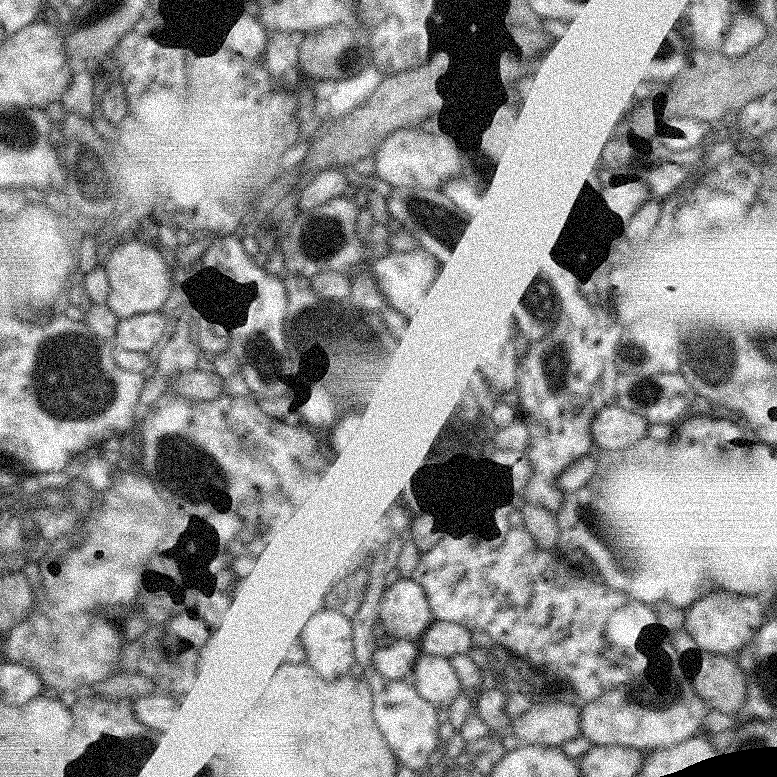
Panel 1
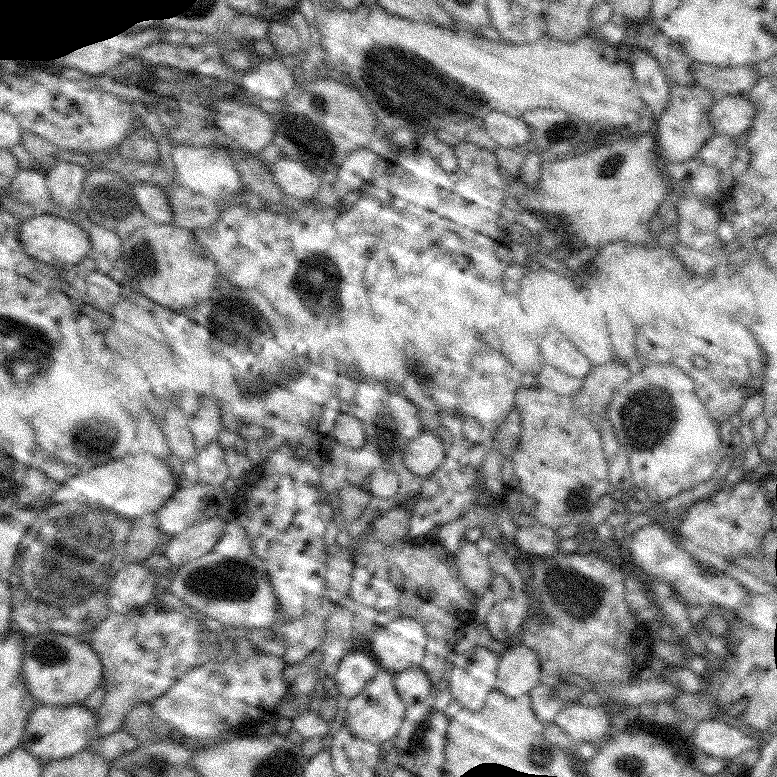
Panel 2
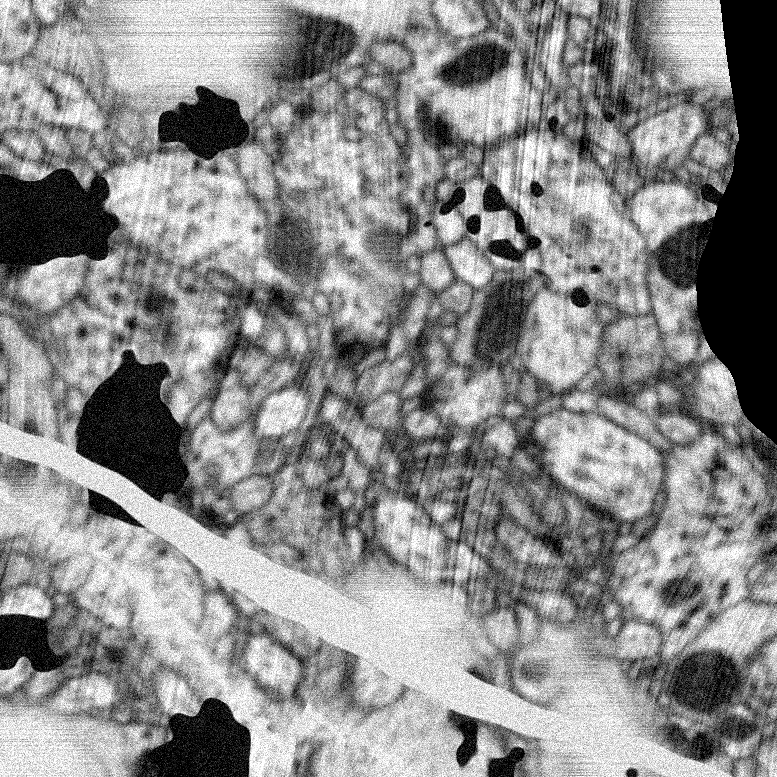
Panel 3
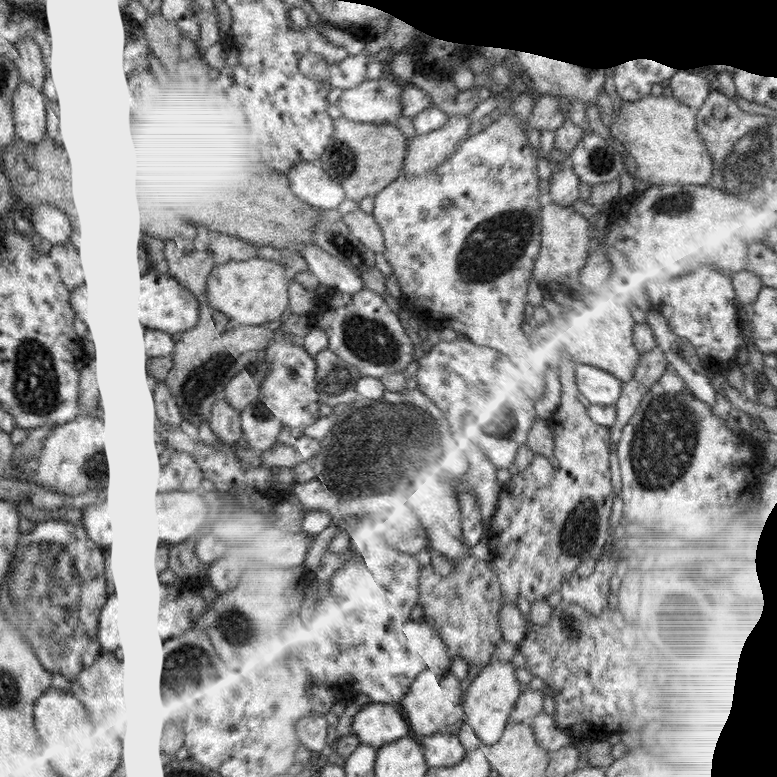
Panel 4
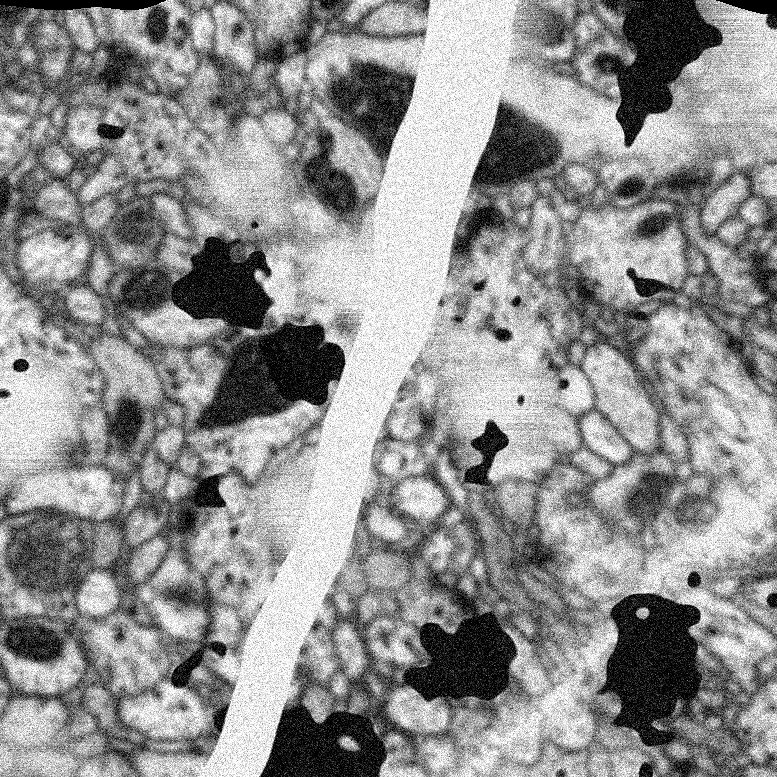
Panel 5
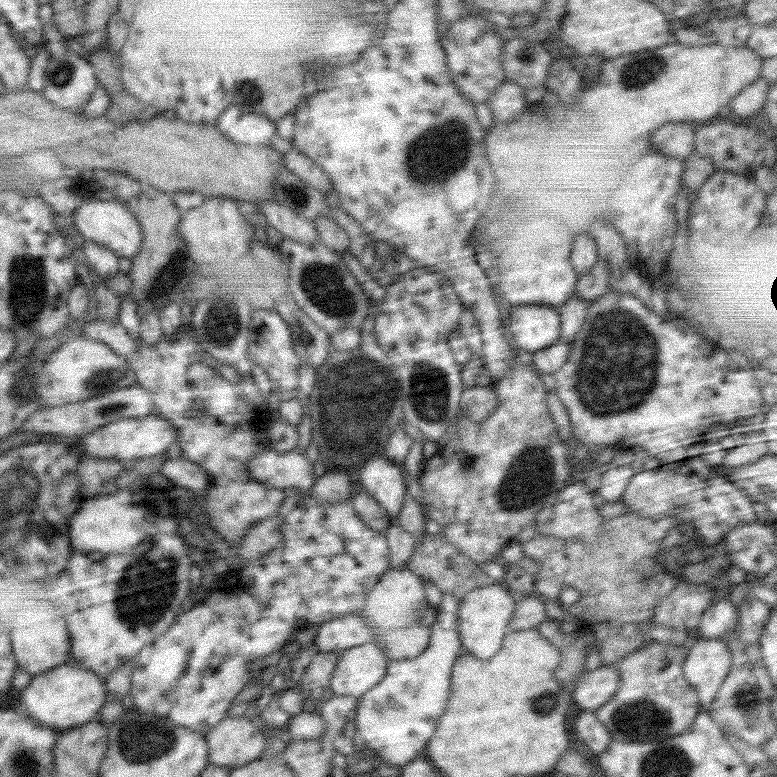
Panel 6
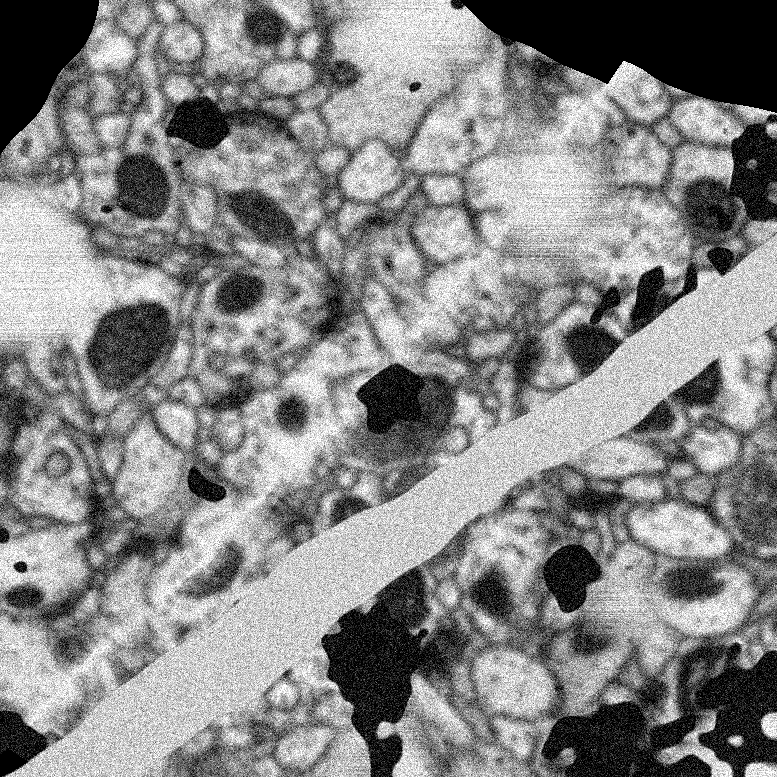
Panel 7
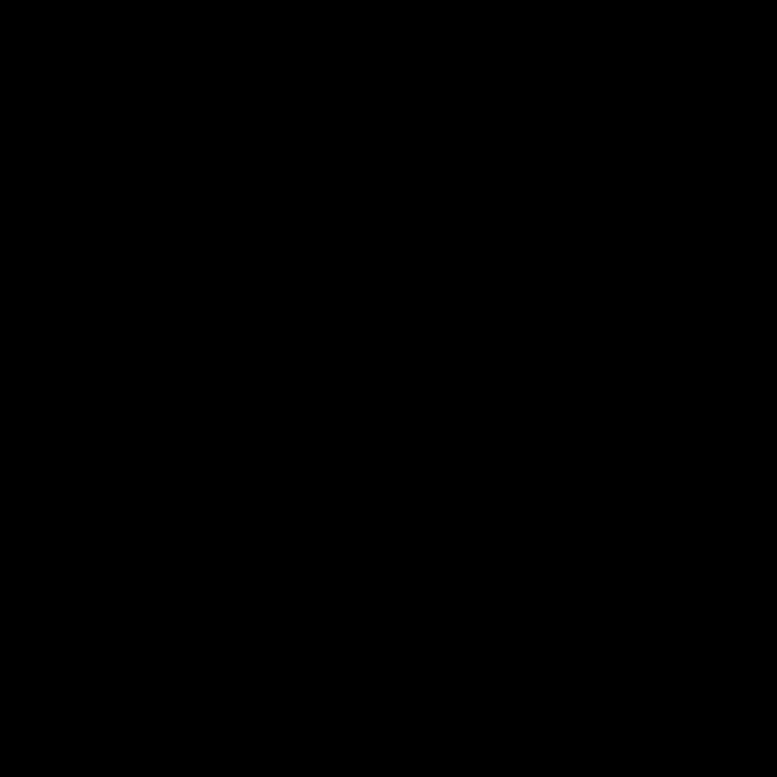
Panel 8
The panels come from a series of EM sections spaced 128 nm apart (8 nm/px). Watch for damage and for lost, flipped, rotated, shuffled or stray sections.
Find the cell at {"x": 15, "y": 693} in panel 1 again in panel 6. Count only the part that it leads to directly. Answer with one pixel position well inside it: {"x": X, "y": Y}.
{"x": 719, "y": 619}

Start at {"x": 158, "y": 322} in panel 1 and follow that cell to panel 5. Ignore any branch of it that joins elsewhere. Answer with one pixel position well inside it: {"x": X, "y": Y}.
{"x": 601, "y": 435}

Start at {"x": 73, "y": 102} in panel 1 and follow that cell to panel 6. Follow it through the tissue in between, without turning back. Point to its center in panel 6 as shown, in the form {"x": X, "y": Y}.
{"x": 562, "y": 79}

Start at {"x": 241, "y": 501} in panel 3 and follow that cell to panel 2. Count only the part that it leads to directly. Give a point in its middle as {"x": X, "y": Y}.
{"x": 395, "y": 525}

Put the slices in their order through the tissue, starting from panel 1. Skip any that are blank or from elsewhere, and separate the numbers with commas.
1, 6, 4, 7, 2, 5, 3

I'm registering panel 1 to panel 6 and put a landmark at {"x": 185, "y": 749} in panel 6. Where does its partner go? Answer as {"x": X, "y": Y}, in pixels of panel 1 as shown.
{"x": 618, "y": 713}

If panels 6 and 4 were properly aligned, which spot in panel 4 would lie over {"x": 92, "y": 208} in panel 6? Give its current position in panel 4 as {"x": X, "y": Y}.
{"x": 162, "y": 284}

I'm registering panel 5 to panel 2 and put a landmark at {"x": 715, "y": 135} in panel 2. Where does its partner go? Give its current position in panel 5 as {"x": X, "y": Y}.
{"x": 768, "y": 195}

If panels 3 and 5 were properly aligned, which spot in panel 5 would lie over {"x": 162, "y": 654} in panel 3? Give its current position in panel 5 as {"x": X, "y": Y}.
{"x": 217, "y": 679}

